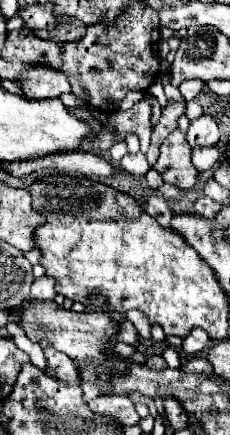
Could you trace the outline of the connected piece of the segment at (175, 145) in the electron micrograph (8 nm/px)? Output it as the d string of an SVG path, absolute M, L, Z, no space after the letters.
M174 130L162 142L154 170L162 176L164 182L170 182L178 188L190 188L196 184L198 170L192 164L192 148L186 142L186 134Z

